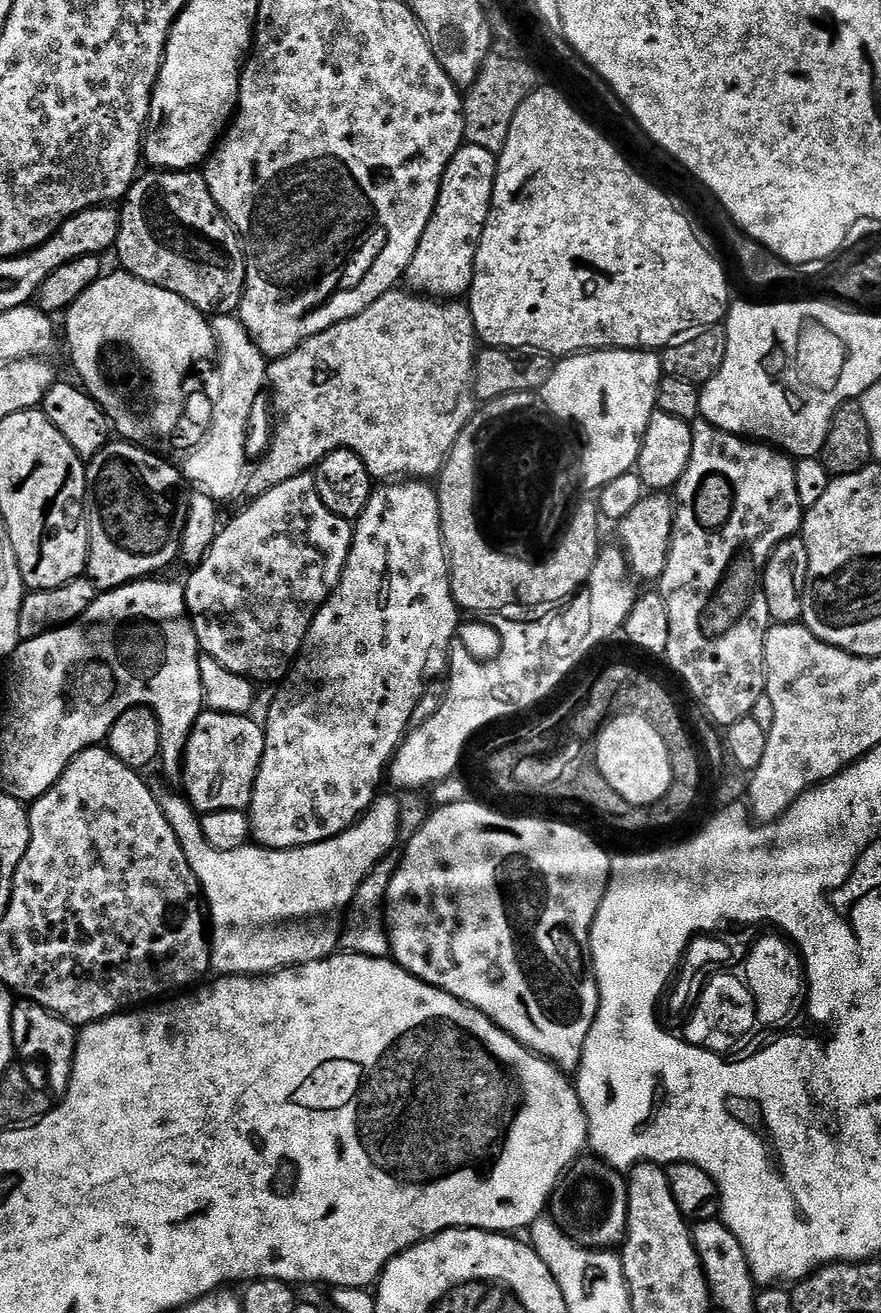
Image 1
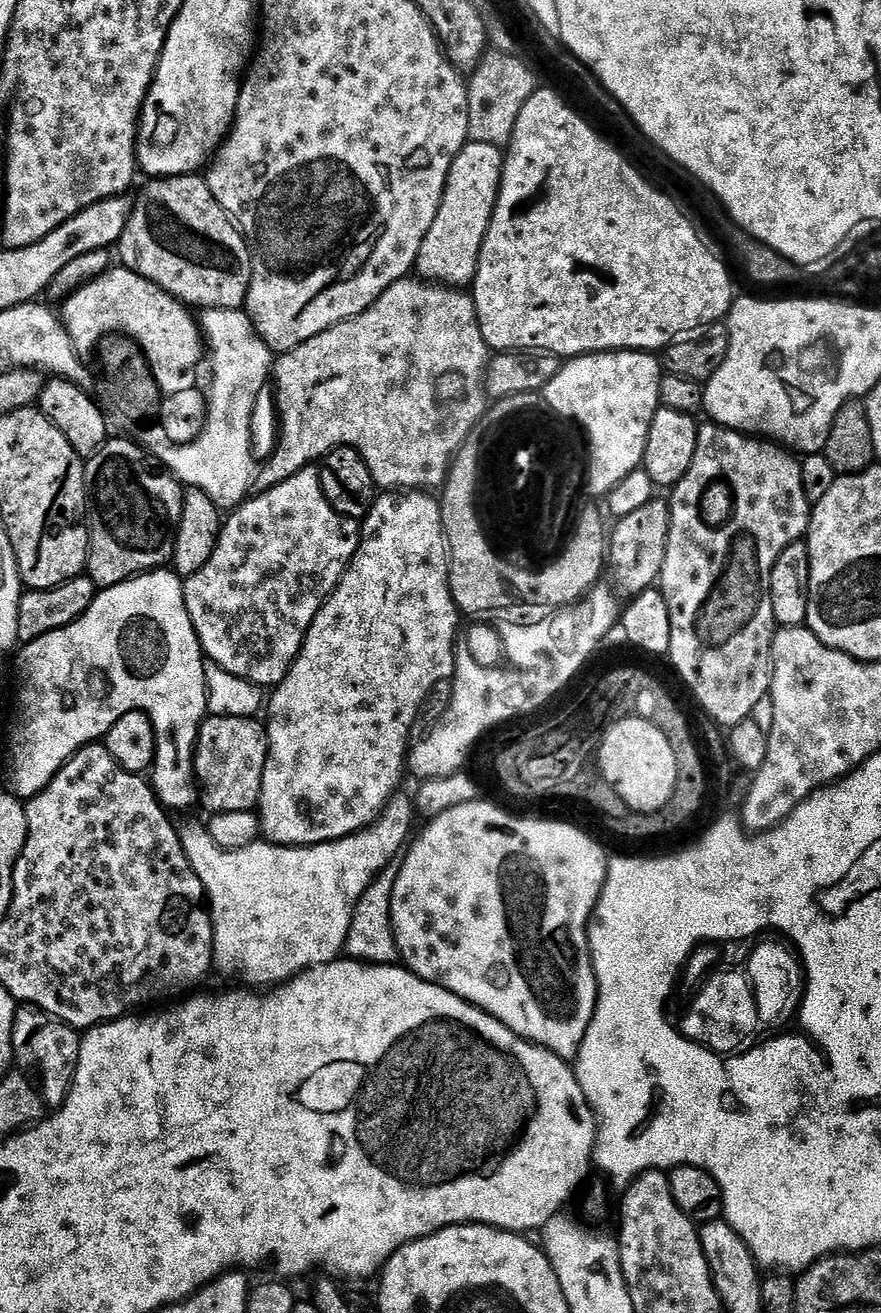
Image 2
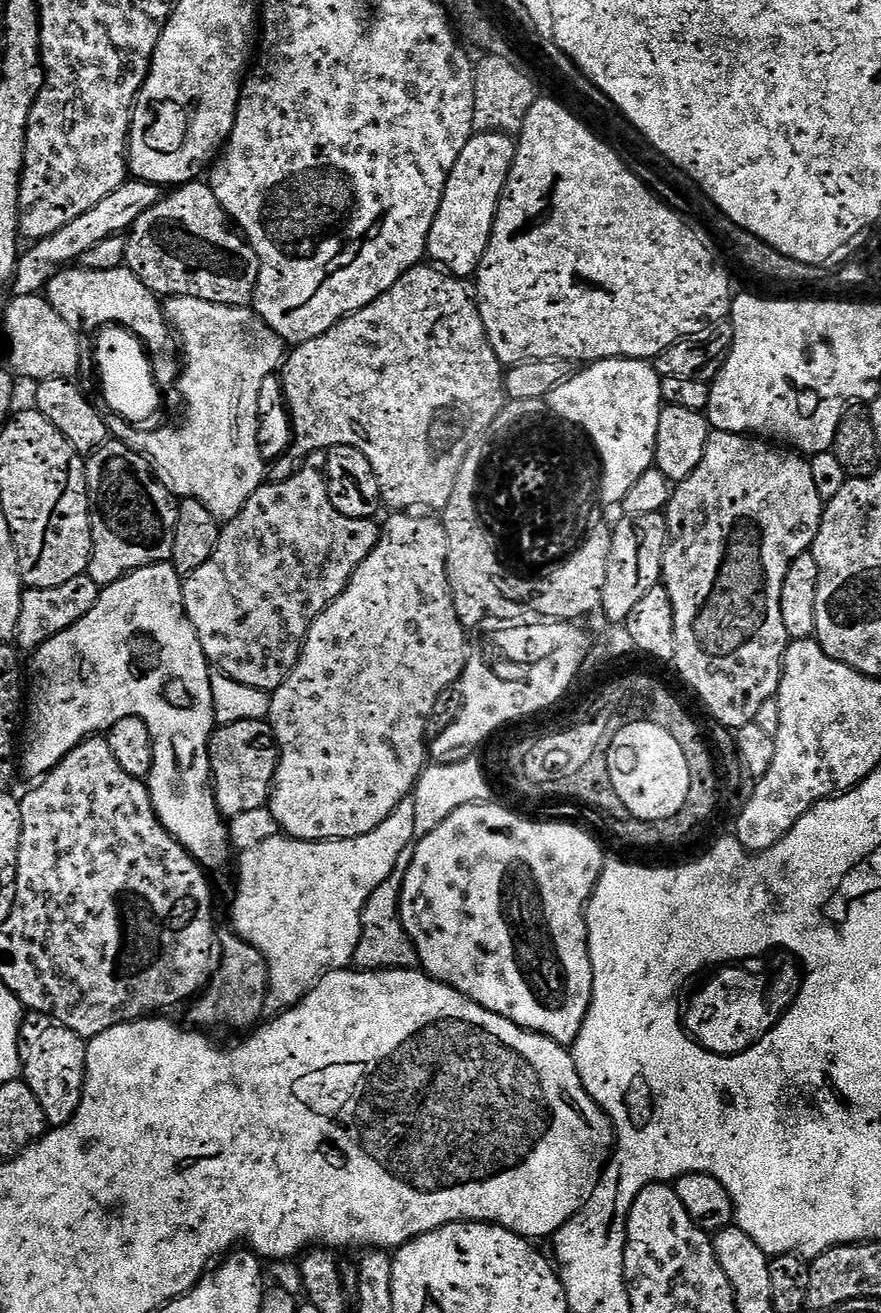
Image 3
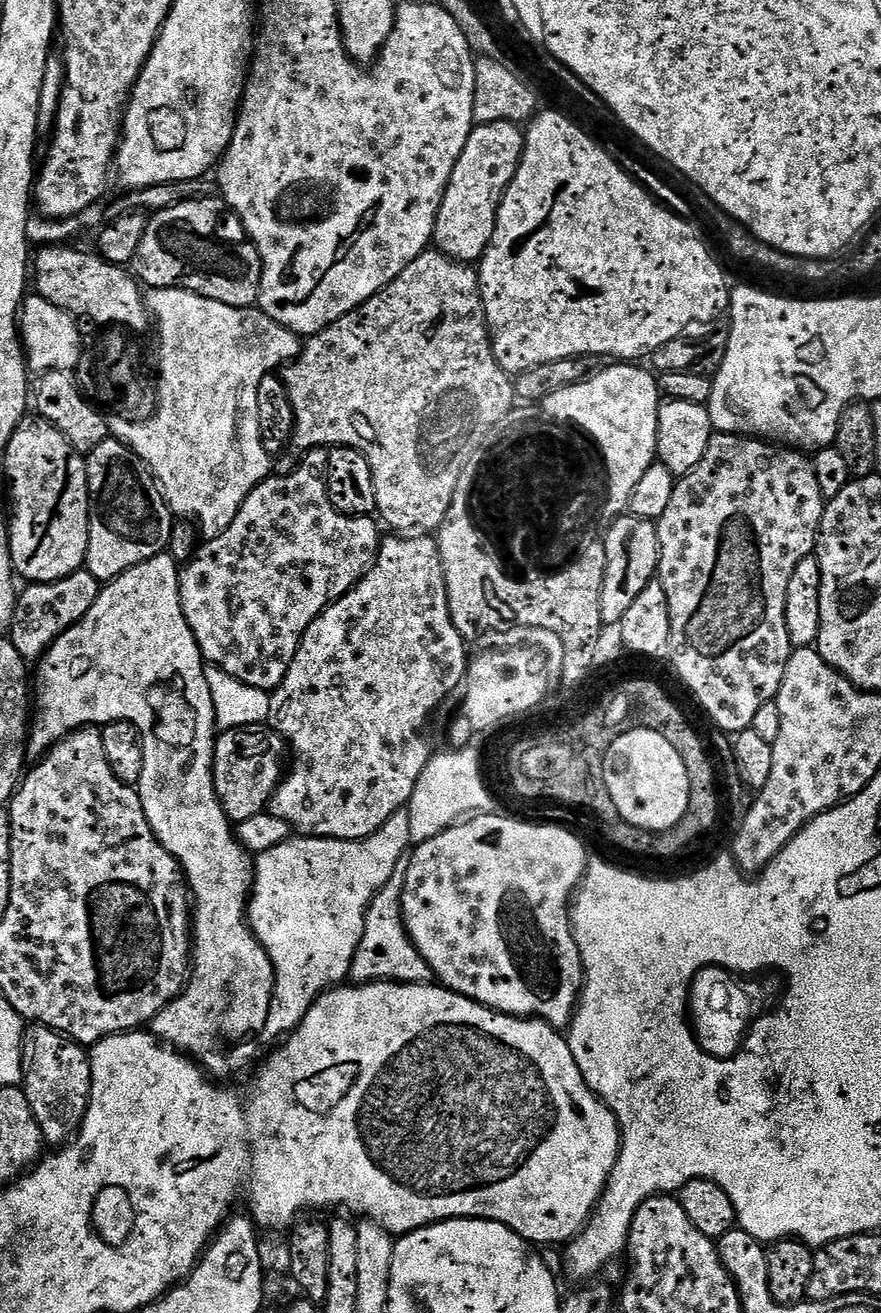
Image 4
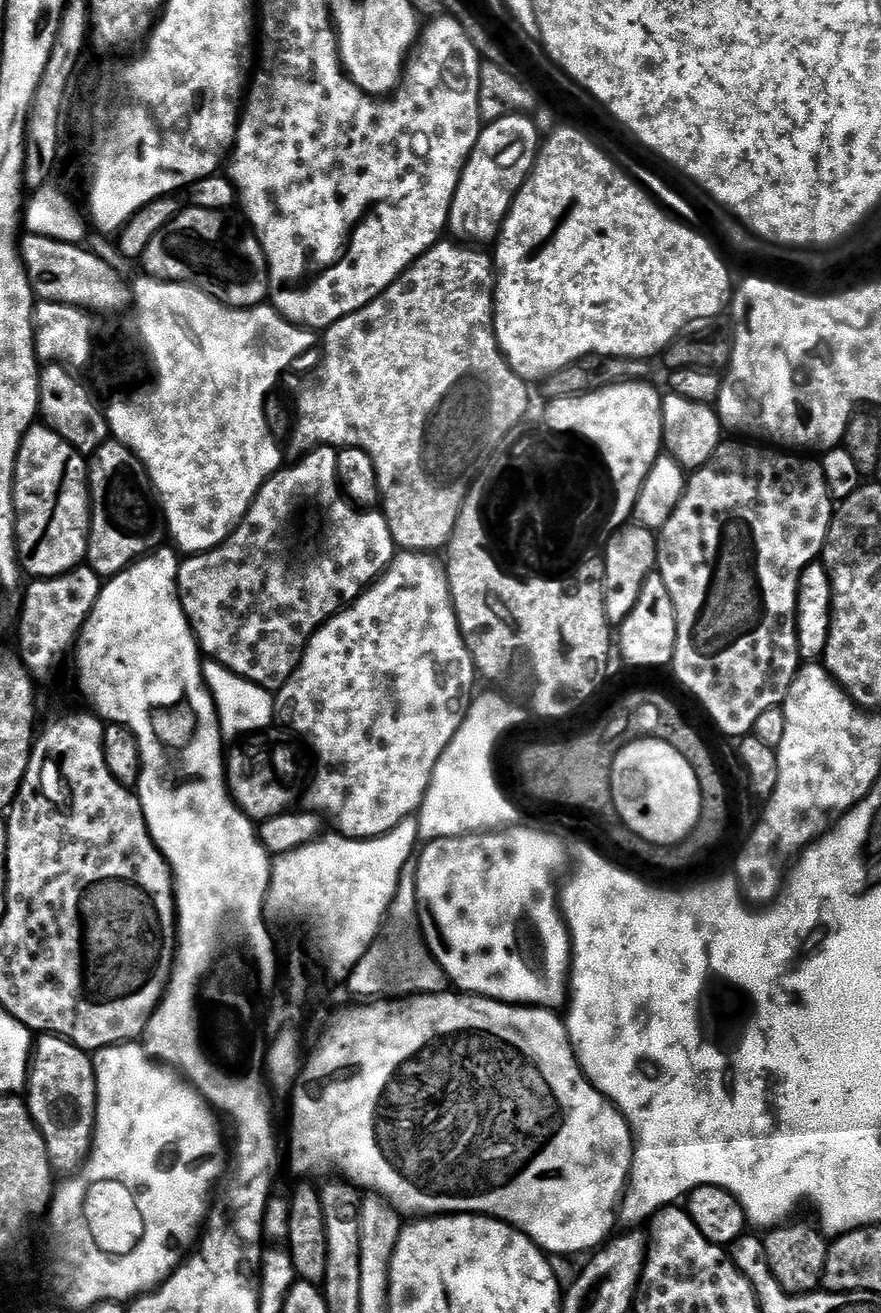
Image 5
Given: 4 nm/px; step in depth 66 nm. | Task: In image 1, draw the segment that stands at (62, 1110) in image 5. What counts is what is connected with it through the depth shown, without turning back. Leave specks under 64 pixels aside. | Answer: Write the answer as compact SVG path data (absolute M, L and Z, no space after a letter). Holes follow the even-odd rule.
M20 998L12 1005L12 1046L15 1055L24 1060L41 1060L48 1071L47 1087L53 1093L63 1094L68 1091L72 1067L76 1061L77 1035L77 1025L66 1022L38 1002Z

